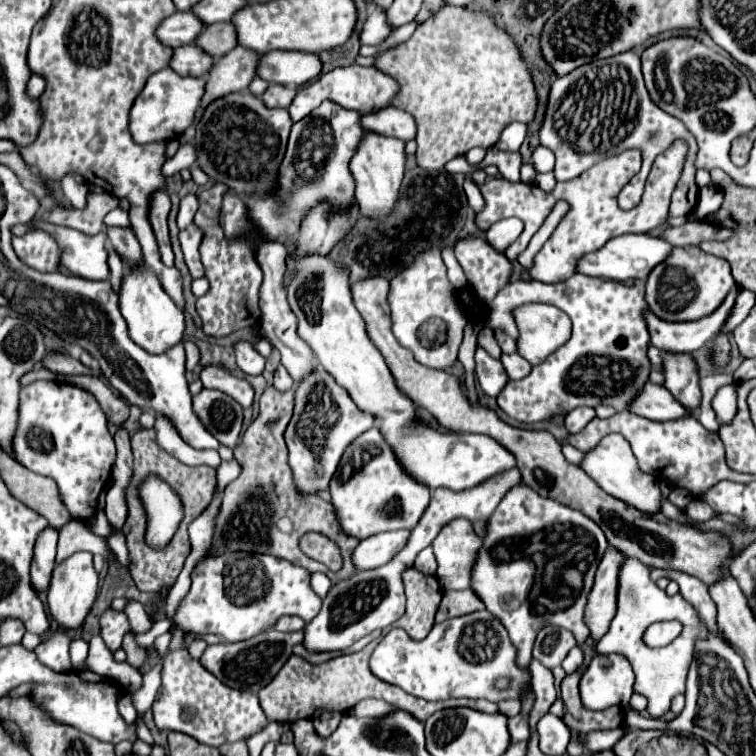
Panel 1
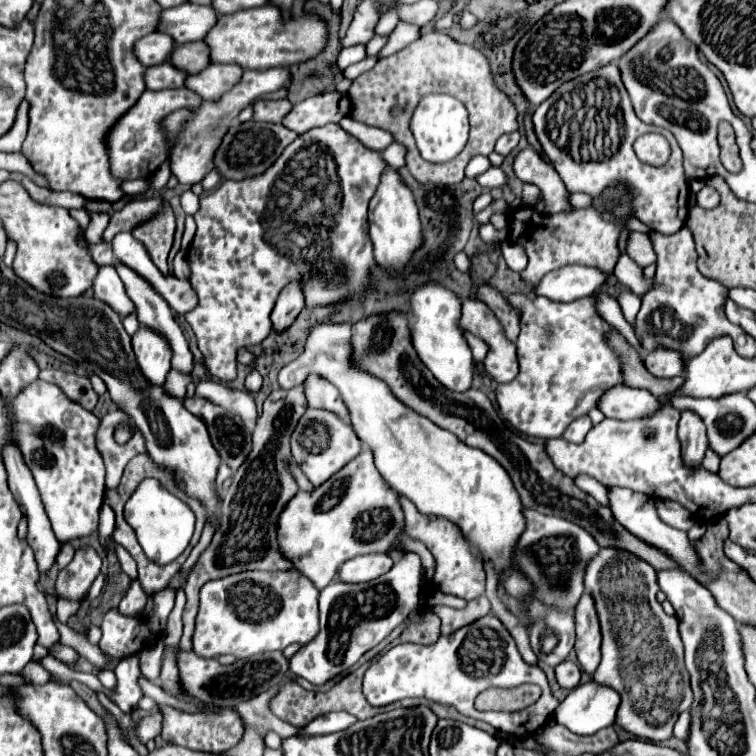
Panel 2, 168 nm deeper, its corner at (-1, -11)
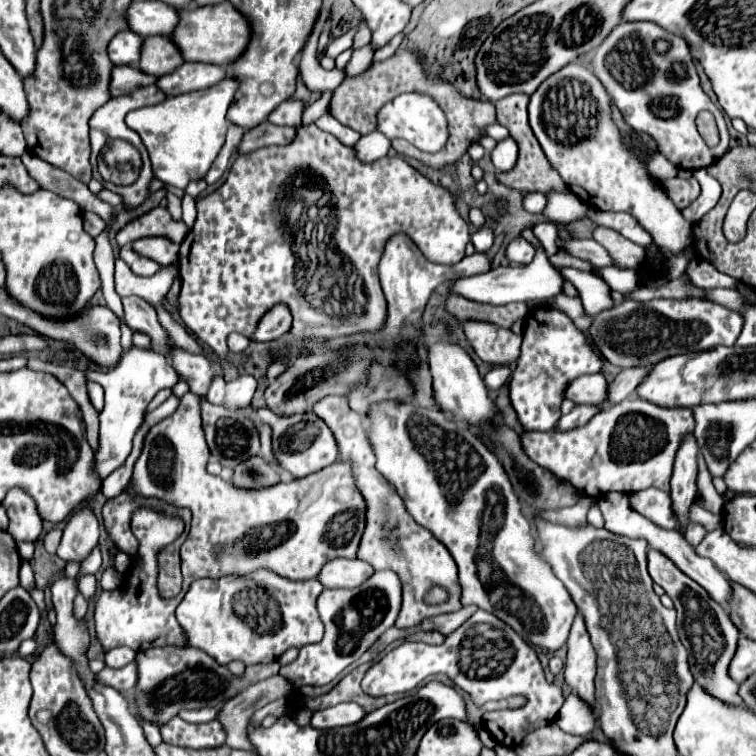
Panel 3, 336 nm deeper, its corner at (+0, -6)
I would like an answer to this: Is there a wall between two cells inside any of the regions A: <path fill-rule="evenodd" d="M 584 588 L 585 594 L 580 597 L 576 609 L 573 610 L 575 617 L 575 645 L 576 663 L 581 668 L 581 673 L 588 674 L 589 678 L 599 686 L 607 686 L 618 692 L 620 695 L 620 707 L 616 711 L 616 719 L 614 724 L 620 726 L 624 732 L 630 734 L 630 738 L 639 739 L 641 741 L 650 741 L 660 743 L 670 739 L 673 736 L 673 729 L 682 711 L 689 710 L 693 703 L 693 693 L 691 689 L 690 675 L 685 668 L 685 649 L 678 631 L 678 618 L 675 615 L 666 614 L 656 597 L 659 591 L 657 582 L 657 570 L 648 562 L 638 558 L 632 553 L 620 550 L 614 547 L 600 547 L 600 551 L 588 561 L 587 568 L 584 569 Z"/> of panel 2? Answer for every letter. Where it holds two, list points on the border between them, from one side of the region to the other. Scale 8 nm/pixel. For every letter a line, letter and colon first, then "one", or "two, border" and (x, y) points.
A: two, border (585, 593), (587, 592), (594, 601), (601, 640), (600, 660), (594, 670), (593, 678)

